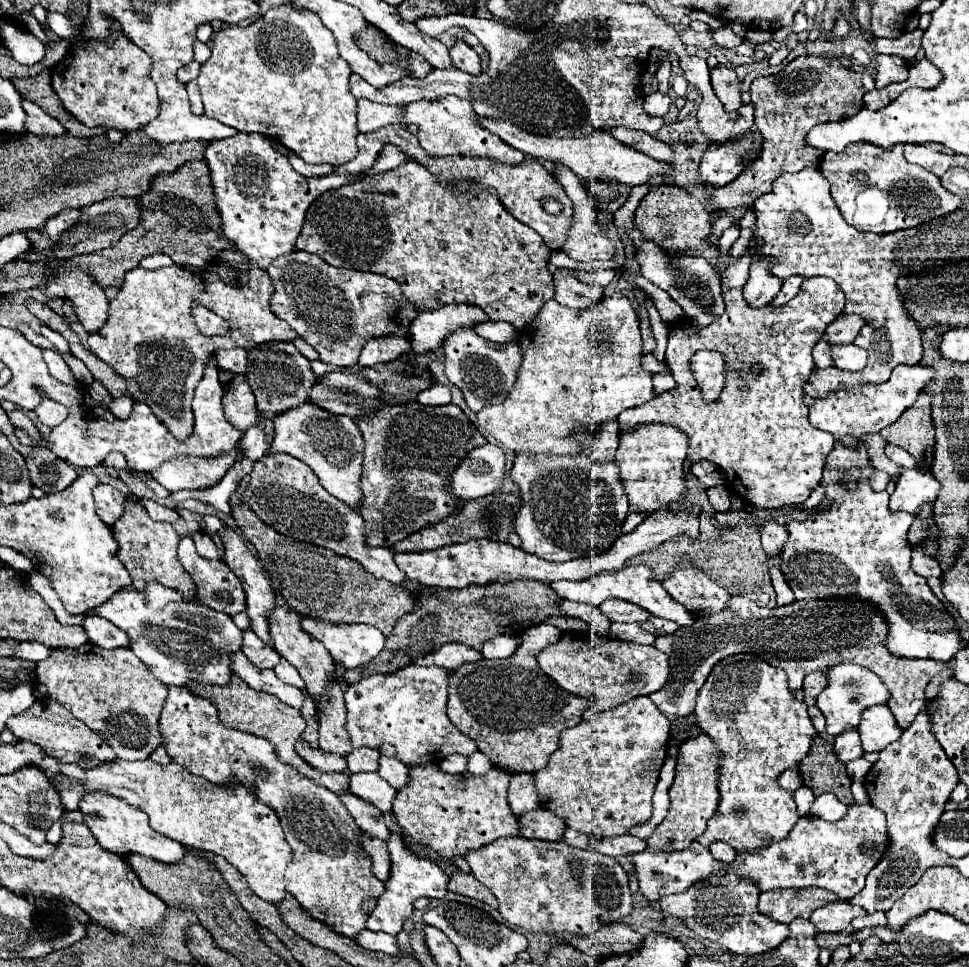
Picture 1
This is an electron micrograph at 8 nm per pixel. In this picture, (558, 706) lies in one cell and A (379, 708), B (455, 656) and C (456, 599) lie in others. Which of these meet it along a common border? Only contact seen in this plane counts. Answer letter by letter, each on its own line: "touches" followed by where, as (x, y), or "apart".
A: touches (451, 721)
B: touches (466, 663)
C: touches (530, 627)

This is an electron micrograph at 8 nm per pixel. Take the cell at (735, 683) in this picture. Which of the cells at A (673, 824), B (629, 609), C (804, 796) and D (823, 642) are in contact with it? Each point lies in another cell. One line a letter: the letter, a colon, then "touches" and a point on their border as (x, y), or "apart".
A: touches (716, 780)
B: apart
C: touches (796, 805)
D: touches (779, 669)

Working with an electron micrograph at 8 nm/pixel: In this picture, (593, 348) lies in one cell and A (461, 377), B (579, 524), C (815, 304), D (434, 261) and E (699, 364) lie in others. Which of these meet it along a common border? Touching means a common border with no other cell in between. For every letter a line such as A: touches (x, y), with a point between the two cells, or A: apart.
A: touches (513, 384)
B: touches (571, 455)
C: touches (635, 406)
D: touches (536, 315)
E: apart

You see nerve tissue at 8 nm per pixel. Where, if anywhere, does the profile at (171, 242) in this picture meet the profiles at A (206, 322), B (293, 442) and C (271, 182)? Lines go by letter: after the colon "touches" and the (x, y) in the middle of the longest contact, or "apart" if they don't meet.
A: apart
B: apart
C: touches (216, 205)

